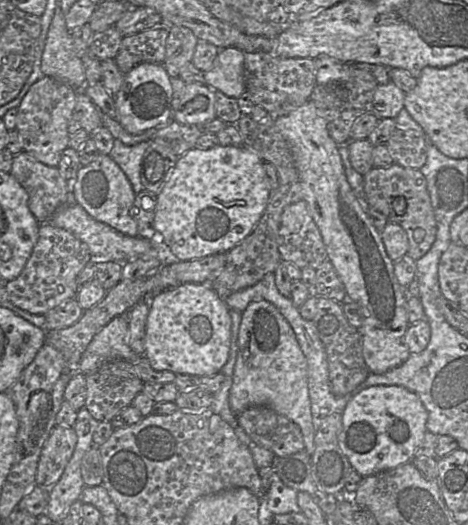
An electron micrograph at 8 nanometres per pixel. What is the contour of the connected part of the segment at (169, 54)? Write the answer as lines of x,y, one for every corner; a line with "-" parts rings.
170,26
163,65
171,78
179,77
181,69
192,61
199,43
194,33
183,26

